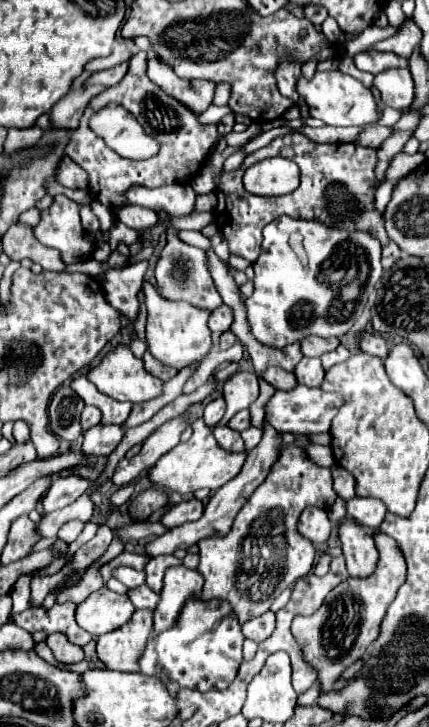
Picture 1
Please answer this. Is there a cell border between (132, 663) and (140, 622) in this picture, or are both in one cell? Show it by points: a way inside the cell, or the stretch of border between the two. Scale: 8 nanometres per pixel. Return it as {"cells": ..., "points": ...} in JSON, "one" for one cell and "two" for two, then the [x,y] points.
{"cells":"one","points":[[134,643]]}

